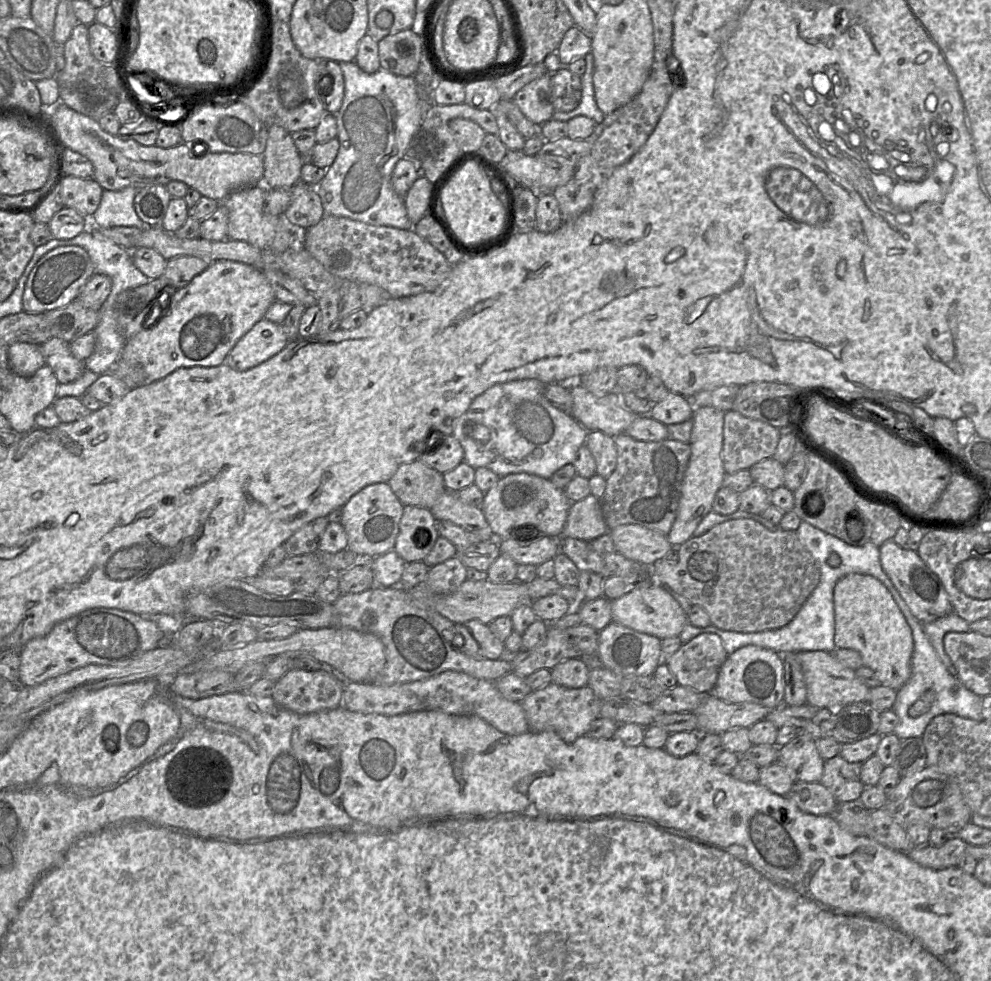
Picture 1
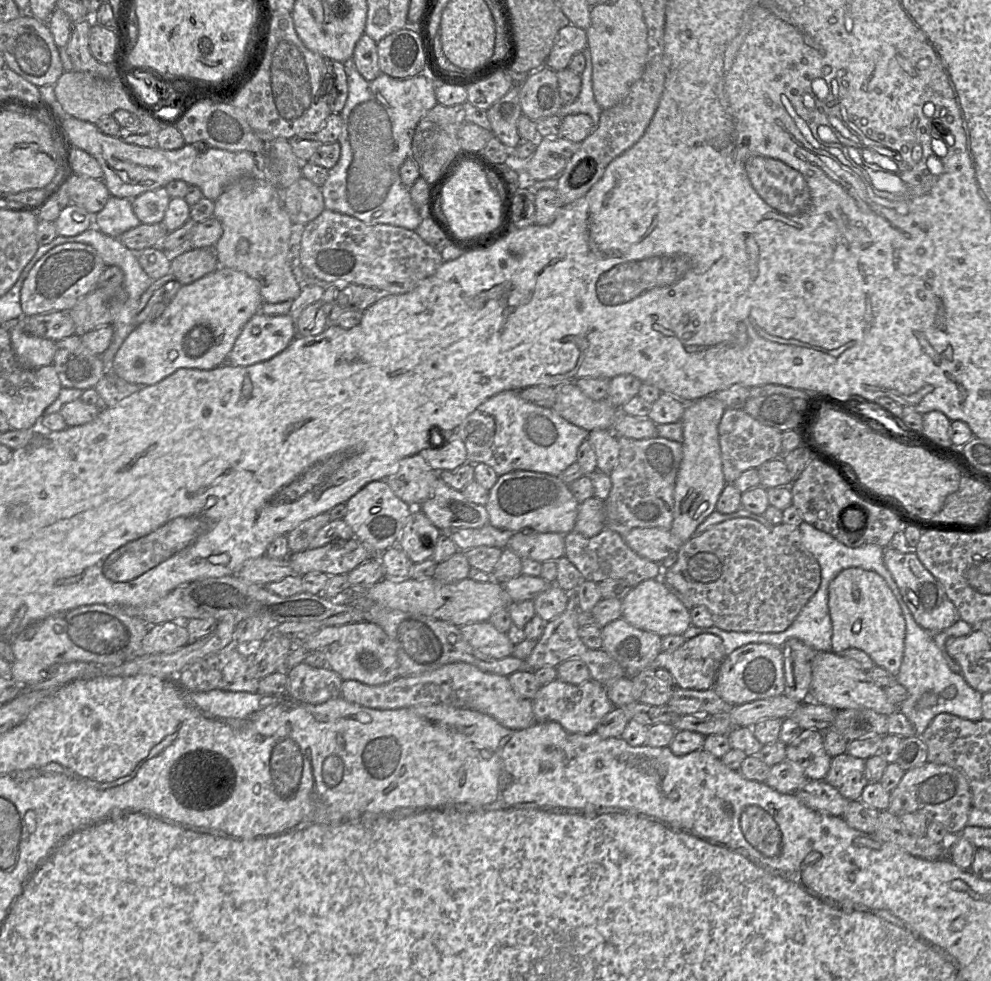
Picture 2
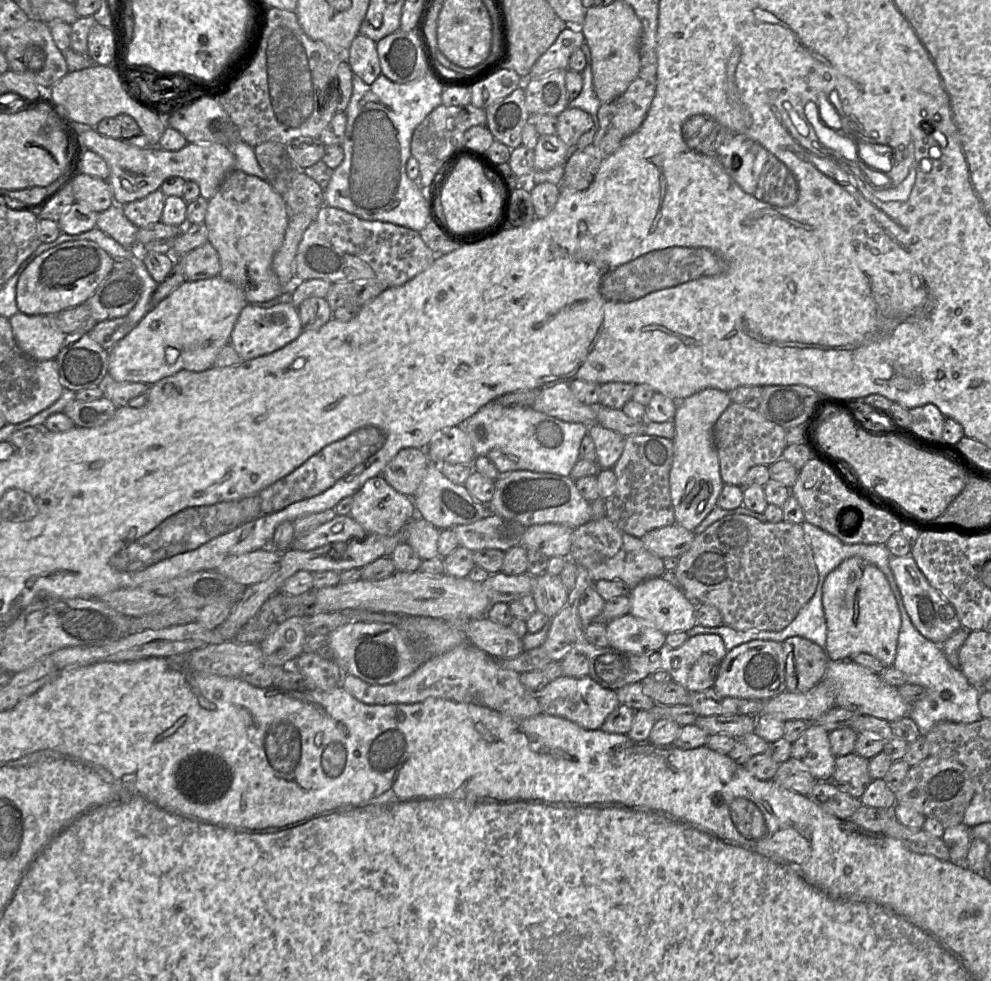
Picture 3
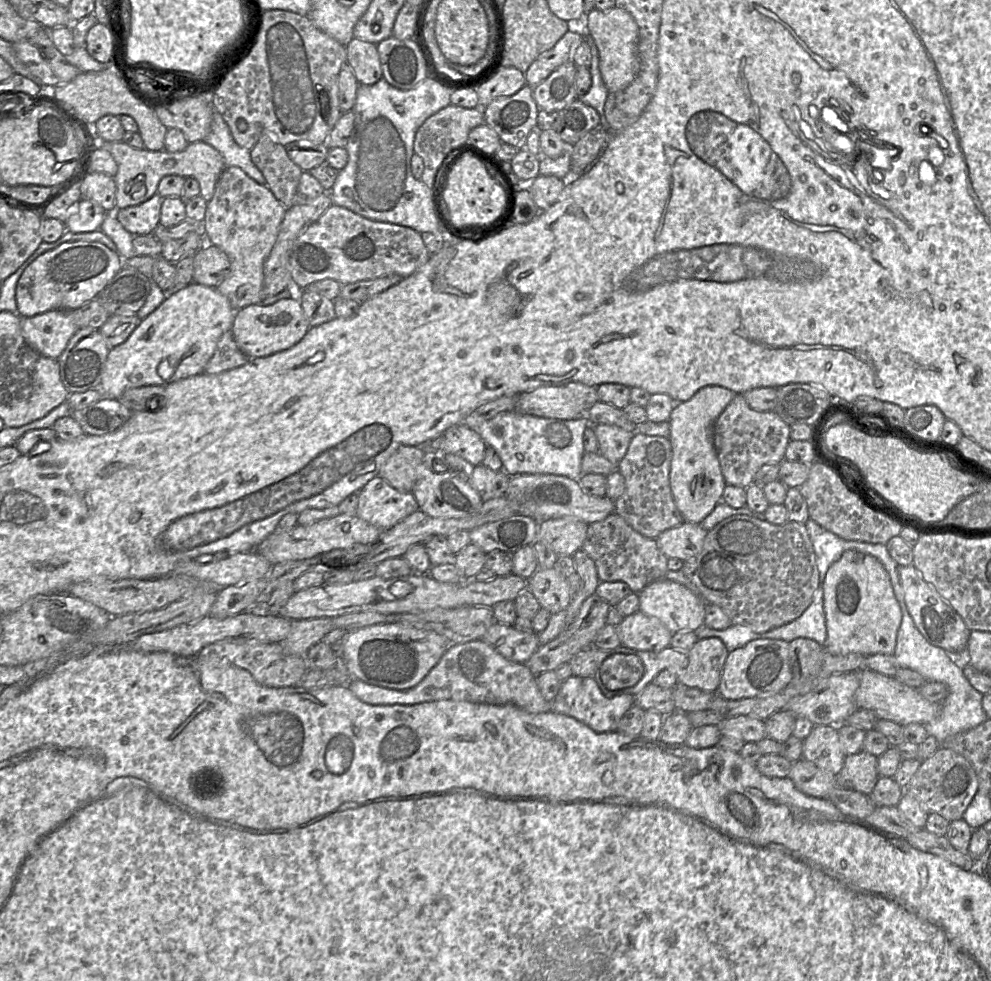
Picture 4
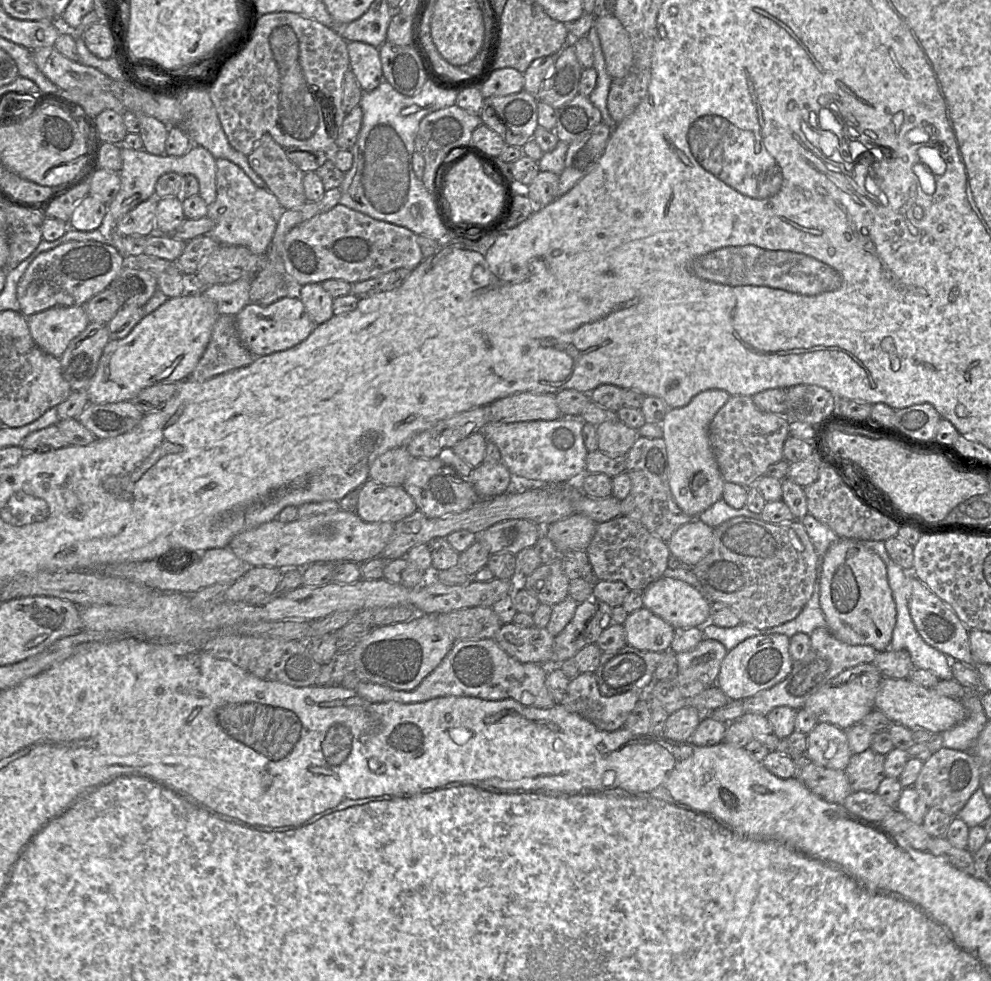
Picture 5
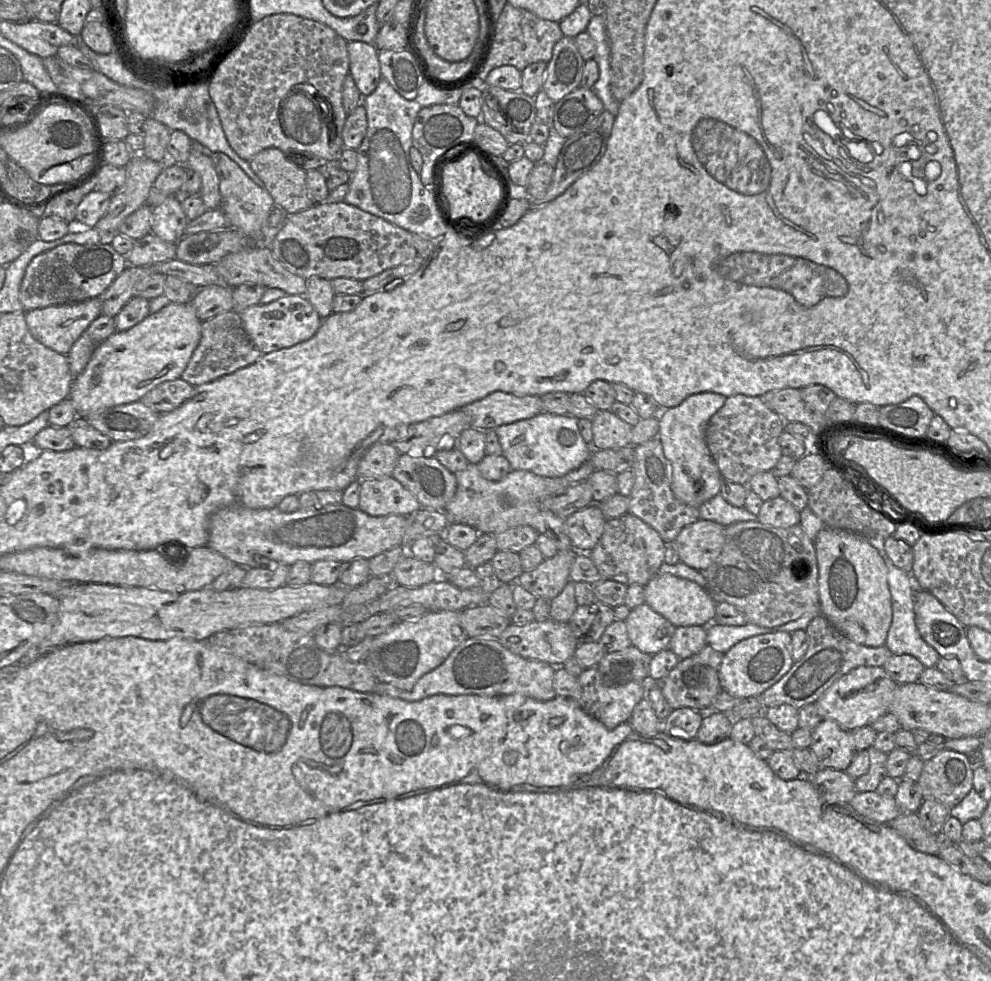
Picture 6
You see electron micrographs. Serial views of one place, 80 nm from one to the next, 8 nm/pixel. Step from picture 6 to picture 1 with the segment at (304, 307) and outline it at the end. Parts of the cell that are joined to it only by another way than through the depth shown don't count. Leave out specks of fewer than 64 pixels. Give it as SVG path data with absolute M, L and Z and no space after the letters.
M262 318L238 340L224 363L235 370L244 371L268 360L288 342L282 324Z

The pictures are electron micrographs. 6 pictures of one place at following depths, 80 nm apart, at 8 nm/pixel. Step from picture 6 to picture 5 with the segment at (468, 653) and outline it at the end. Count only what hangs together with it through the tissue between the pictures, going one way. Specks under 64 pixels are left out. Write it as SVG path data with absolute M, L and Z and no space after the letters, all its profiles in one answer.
M491 638L457 641L441 663L411 691L396 690L371 682L360 682L354 689L370 702L416 703L444 696L467 696L484 700L512 698L531 707L548 708L555 704L546 685L548 666L523 663L507 654Z

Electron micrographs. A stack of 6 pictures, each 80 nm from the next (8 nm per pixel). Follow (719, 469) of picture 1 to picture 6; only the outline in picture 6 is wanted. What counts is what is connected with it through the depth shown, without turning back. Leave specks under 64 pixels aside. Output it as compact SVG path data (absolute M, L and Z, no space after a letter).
M701 392L686 397L679 405L663 409L658 414L660 440L664 456L671 464L671 489L674 495L686 505L699 508L703 503L720 493L722 475L714 461L705 440L705 428L710 418L724 405L727 397L714 392Z

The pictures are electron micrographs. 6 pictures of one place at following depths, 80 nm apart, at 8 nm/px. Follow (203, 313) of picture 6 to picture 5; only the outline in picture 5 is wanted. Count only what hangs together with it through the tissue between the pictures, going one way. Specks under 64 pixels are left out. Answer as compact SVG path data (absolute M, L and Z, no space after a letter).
M241 278L230 284L214 284L199 291L216 304L220 315L235 316L250 303L249 291L252 279Z

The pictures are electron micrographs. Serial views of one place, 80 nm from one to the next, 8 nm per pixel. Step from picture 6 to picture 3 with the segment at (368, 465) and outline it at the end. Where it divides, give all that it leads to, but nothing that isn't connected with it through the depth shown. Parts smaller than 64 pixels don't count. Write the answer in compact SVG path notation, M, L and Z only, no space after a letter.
M404 448L388 462L381 476L396 491L413 498L428 464L429 458L425 449Z

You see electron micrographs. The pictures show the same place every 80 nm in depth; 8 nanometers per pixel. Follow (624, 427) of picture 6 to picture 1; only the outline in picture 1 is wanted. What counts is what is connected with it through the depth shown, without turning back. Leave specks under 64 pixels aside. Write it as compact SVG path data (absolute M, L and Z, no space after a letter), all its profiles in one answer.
M592 430L588 432L585 444L595 460L596 473L607 479L617 465L617 450L613 437L602 431Z

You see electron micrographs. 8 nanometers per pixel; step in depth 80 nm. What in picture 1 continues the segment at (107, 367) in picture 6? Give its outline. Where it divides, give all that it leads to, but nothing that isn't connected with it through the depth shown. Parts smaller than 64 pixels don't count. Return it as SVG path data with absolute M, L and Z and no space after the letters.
M214 261L202 273L196 275L188 285L175 291L169 307L164 302L155 305L154 317L150 319L149 316L147 327L126 341L120 358L129 364L140 364L150 383L182 367L219 366L224 363L238 340L264 318L273 302L275 302L274 292L261 270L238 261Z

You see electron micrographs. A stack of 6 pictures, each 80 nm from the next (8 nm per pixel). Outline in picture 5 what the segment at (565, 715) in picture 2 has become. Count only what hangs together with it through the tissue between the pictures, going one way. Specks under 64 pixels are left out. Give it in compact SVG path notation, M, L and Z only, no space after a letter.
M579 673L570 680L563 699L558 703L601 730L615 731L623 727L643 695L644 692L629 690L605 696L600 692L595 673Z

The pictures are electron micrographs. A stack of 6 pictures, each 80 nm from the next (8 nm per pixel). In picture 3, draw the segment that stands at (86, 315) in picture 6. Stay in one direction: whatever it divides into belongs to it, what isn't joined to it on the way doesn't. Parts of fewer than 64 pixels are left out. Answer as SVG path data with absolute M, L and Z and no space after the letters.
M18 311L9 320L23 353L37 360L57 357L67 334L58 327L55 315L25 315Z

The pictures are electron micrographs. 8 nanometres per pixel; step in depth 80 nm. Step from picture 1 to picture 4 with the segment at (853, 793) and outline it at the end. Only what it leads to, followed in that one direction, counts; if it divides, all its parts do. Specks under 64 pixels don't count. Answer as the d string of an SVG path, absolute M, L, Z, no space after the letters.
M862 750L846 755L843 768L836 775L836 785L870 796L879 778L878 757Z

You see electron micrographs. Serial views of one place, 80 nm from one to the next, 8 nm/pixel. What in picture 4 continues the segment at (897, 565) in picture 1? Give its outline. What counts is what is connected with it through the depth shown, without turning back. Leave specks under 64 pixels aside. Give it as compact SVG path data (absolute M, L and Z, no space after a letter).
M914 565L899 566L898 571L907 609L923 637L930 644L944 649L949 654L958 654L965 650L971 631L965 625L962 617L940 596L933 586L925 581Z

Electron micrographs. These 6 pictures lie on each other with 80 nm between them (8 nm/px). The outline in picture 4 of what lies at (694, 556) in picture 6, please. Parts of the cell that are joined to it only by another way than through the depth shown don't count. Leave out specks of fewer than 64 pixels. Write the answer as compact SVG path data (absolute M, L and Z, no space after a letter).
M683 522L662 532L655 540L668 559L677 558L685 562L699 553L707 533L699 524Z

